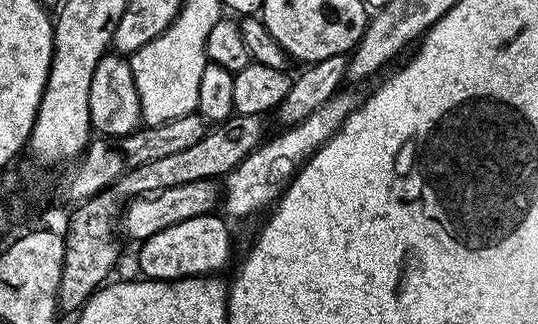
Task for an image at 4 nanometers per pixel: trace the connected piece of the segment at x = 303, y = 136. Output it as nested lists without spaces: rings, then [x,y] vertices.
[[[341,90],[326,102],[322,102],[322,106],[318,106],[318,110],[310,114],[310,118],[298,122],[293,128],[281,131],[281,136],[274,137],[272,141],[269,139],[261,143],[260,147],[251,152],[234,171],[223,177],[222,208],[225,208],[223,211],[229,217],[252,216],[259,208],[266,207],[268,203],[271,205],[281,195],[282,189],[296,175],[304,161],[316,153],[343,126],[345,118],[355,112],[361,103],[362,96],[358,93]]]

